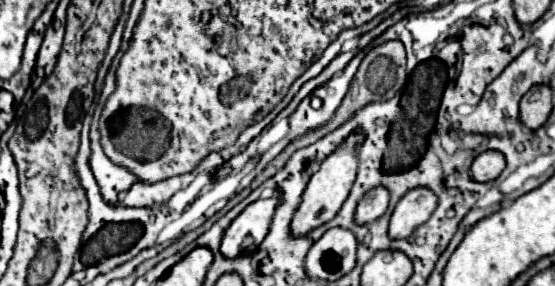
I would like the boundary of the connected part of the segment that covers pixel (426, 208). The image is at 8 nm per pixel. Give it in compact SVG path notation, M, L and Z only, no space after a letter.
M415 188L403 196L389 220L389 238L401 240L409 238L421 224L425 224L435 210L435 194L427 188Z

